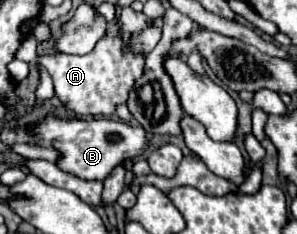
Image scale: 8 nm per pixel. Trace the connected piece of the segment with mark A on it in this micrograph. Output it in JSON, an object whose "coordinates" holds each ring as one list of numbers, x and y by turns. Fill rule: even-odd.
{"coordinates":[[116,18,108,22,106,34,100,38,100,42,94,46,94,50,86,56,72,56,72,54,50,54,42,56,40,64,48,70,54,82,54,92,64,104,66,110,74,112,76,116,102,116,108,118,116,112,118,104,126,104,128,94,136,80,144,72,144,54,134,52,132,46,122,46,122,32,116,24]]}

